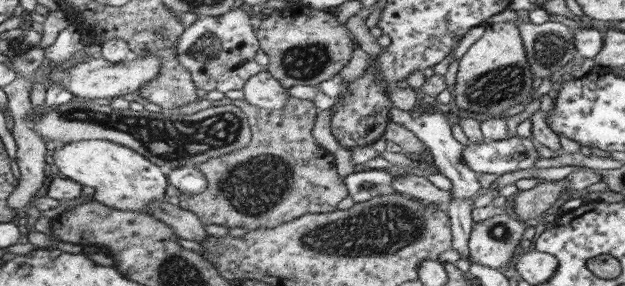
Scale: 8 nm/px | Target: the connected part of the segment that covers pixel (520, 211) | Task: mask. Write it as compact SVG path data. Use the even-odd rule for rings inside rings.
M542 182L525 191L519 191L514 197L515 219L530 228L542 213L548 211L560 199L564 183Z

